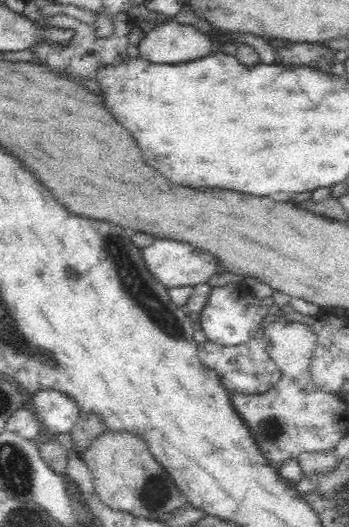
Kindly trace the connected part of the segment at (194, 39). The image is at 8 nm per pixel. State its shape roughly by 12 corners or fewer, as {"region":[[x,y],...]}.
{"region":[[190,18],[158,20],[138,42],[150,62],[180,64],[212,54]]}

